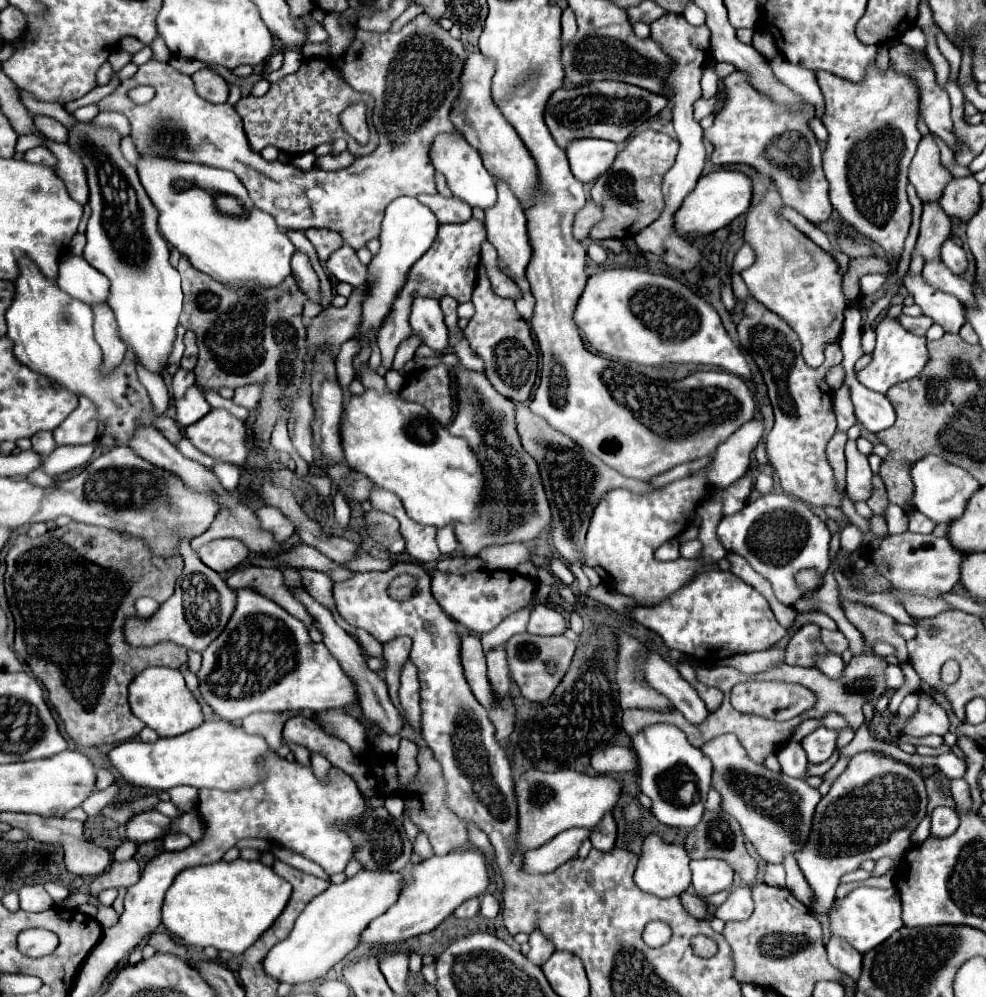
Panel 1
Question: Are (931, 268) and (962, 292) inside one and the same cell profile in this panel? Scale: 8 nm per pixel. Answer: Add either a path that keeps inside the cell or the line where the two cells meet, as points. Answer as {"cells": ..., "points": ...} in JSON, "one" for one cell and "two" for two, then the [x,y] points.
{"cells":"one","points":[[946,277]]}

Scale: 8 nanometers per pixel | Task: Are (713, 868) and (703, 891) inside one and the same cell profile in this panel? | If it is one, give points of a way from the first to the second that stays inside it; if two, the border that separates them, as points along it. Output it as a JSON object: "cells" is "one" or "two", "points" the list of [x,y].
{"cells":"one","points":[[700,878]]}

